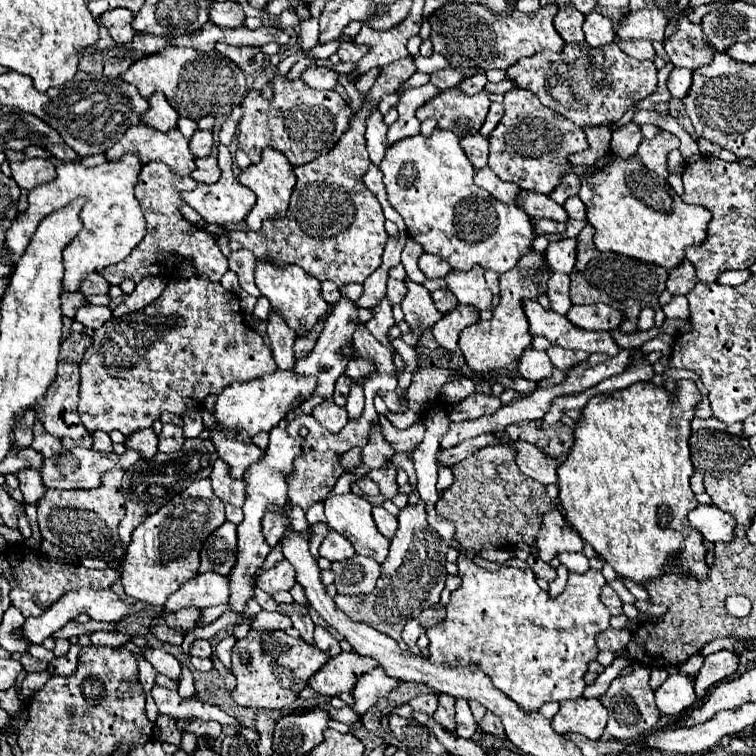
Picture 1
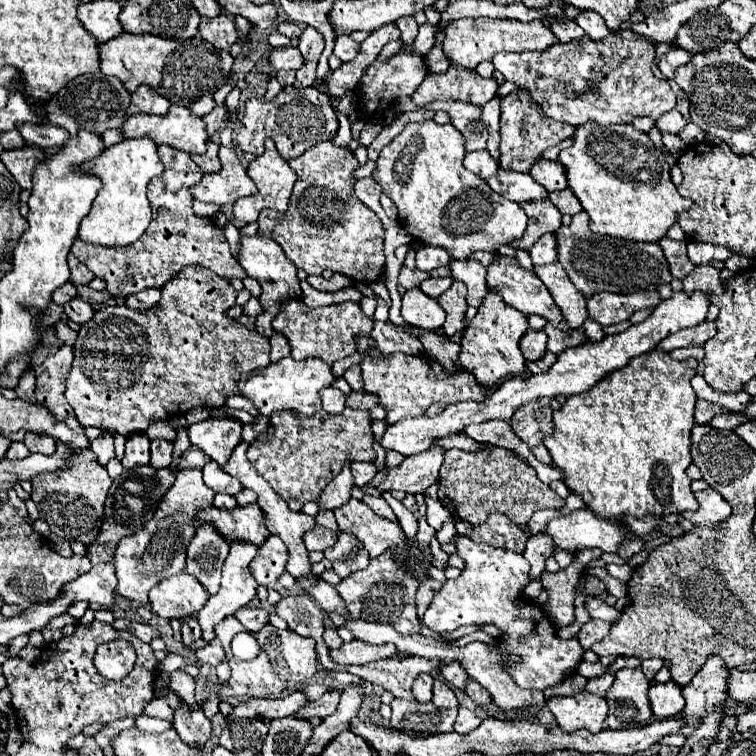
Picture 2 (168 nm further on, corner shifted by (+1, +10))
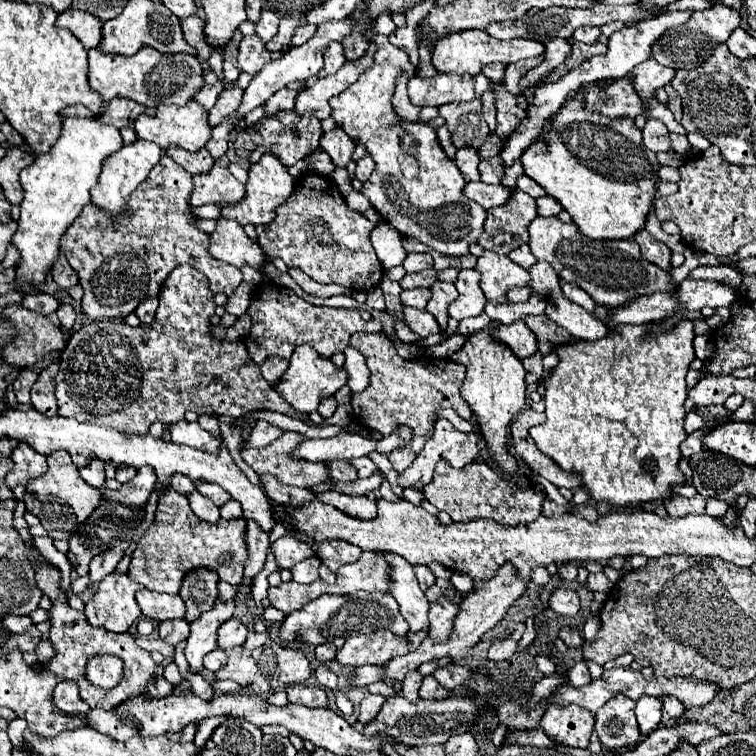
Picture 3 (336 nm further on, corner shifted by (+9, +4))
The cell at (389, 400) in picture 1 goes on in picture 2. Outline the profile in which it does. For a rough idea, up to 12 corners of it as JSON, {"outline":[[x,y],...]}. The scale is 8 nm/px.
{"outline":[[357,337],[365,391],[385,421],[423,415],[437,401],[483,401],[473,373],[449,373],[427,355],[371,355]]}

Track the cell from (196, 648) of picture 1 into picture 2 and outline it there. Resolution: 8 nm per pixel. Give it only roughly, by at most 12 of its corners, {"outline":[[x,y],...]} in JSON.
{"outline":[[195,617],[181,621],[183,645],[201,639]]}

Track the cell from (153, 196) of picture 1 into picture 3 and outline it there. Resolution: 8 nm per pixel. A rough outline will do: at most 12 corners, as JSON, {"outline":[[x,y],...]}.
{"outline":[[169,155],[133,191],[133,219],[89,203],[61,237],[87,319],[157,297],[177,265],[231,295],[189,175]]}

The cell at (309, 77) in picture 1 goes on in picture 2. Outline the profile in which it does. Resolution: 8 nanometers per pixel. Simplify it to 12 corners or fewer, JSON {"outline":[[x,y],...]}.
{"outline":[[297,47],[269,49],[267,61],[275,71],[303,65]]}

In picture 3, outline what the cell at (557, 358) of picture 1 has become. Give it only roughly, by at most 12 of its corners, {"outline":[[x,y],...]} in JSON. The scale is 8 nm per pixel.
{"outline":[[527,315],[523,321],[537,335],[539,351],[551,353],[555,345],[573,337],[545,315]]}

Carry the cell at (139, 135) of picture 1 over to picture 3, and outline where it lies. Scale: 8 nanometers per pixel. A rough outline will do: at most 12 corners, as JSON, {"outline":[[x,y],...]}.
{"outline":[[193,99],[135,119],[137,139],[193,153],[211,135]]}

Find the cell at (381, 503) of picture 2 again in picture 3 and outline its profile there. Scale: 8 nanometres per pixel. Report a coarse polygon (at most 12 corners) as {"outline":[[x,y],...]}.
{"outline":[[337,491],[321,493],[333,505],[355,519],[375,519],[377,505],[367,497]]}

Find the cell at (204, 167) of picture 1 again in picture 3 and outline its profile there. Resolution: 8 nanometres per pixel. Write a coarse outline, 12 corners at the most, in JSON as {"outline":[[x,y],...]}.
{"outline":[[179,147],[165,151],[191,175],[211,171],[213,157],[207,149],[197,153],[181,151]]}

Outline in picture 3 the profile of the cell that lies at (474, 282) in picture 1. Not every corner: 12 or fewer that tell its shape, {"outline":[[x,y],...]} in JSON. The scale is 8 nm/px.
{"outline":[[461,269],[449,317],[477,317],[485,307],[475,269]]}

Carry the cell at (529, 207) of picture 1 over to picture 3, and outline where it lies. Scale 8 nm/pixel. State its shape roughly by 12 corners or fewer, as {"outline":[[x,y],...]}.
{"outline":[[467,183],[465,195],[481,207],[505,205],[515,189]]}

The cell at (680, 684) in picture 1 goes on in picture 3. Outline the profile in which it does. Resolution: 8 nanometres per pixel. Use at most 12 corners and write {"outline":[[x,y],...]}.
{"outline":[[645,695],[635,707],[643,735],[661,725],[663,703]]}

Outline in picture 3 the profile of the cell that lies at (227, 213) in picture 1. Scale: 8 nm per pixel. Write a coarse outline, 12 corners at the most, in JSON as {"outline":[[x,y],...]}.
{"outline":[[215,165],[195,175],[189,197],[193,207],[237,203],[245,187]]}

